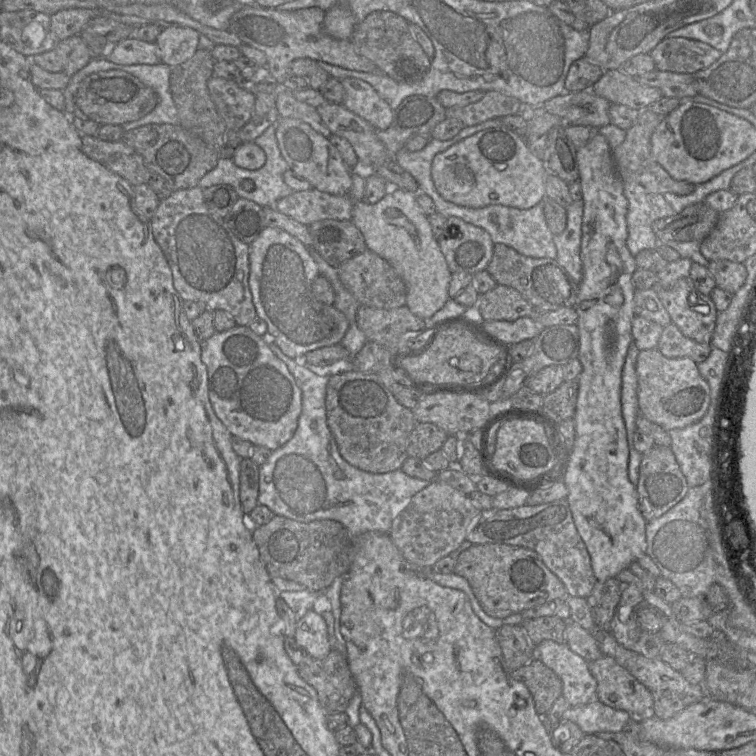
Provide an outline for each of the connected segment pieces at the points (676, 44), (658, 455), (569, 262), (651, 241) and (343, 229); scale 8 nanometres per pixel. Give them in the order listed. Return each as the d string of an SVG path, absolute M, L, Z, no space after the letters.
M666 37L649 53L660 71L694 73L710 67L722 53L698 40Z
M653 445L642 454L639 479L636 484L638 507L647 522L658 518L676 505L686 495L689 486L671 447Z
M573 201L566 208L567 224L565 230L553 236L557 250L556 260L579 285L583 278L581 261L581 239L584 203Z
M624 183L624 195L628 200L626 244L630 253L635 257L642 250L657 249L660 243L653 231L653 223L676 212L662 194L648 193L635 184Z
M321 220L307 226L312 247L332 267L366 251L364 237L352 221Z

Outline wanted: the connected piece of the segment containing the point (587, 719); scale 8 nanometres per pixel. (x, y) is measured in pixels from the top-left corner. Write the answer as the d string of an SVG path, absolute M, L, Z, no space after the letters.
M594 699L585 705L570 707L563 713L563 718L576 723L587 735L599 732L621 732L634 716Z

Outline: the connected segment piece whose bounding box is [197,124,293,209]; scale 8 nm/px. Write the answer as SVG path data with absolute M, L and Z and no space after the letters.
M276 124L269 126L255 139L254 143L261 147L266 154L266 162L260 169L247 170L240 168L235 165L232 159L219 157L217 166L199 181L197 187L205 189L218 184L229 185L235 189L240 198L251 200L261 207L274 209L277 201L293 192L283 180L284 173L290 167L283 158L276 140Z

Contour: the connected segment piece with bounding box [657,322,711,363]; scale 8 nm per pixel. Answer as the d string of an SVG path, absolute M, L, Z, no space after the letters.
M671 322L663 328L657 349L668 358L687 357L700 363L709 356L711 345L701 344L684 336Z

